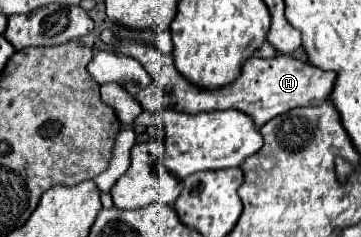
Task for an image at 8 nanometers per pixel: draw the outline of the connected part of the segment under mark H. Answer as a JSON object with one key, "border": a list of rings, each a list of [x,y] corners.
{"border":[[[110,31],[102,33],[102,41],[106,45],[114,45],[116,51],[126,53],[134,59],[138,59],[152,75],[154,85],[148,89],[140,89],[132,83],[124,83],[124,87],[140,101],[142,109],[148,111],[166,111],[166,109],[176,109],[182,113],[204,113],[204,111],[222,111],[222,109],[238,109],[242,113],[248,113],[258,127],[274,119],[276,115],[282,115],[294,107],[314,107],[326,101],[334,89],[336,83],[336,73],[332,71],[322,71],[314,65],[302,63],[290,55],[276,55],[272,59],[262,59],[262,57],[252,57],[242,65],[242,73],[236,81],[214,89],[198,89],[196,85],[188,83],[174,67],[172,55],[162,55],[156,47],[152,45],[142,45],[136,41],[116,41]]]}

